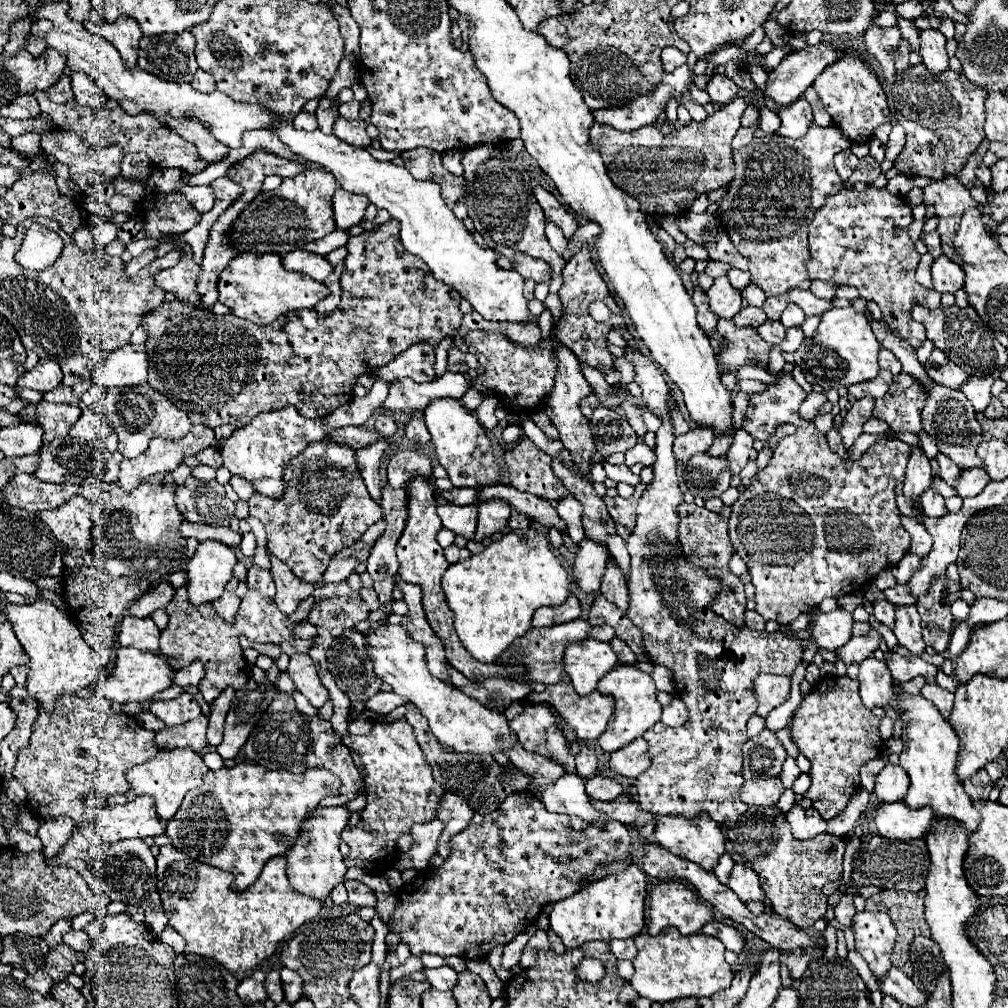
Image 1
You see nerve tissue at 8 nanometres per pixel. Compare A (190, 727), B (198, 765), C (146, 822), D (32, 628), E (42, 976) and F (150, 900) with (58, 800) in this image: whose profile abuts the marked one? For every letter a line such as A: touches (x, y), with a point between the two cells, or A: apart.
A: touches (155, 742)
B: touches (137, 765)
C: touches (101, 809)
D: touches (54, 707)
E: apart
F: touches (85, 823)

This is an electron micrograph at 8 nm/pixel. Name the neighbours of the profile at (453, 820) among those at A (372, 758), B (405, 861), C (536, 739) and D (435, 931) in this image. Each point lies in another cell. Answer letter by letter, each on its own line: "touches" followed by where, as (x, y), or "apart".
A: touches (438, 803)
B: touches (441, 832)
C: apart
D: touches (452, 842)

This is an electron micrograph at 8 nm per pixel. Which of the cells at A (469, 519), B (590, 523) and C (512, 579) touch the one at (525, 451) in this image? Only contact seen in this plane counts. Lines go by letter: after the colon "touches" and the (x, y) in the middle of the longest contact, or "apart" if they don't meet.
A: apart
B: touches (558, 477)
C: apart

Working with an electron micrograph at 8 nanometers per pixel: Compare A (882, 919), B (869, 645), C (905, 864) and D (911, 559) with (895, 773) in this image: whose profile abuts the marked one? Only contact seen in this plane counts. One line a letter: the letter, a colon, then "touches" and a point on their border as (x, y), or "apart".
A: apart
B: apart
C: apart
D: apart

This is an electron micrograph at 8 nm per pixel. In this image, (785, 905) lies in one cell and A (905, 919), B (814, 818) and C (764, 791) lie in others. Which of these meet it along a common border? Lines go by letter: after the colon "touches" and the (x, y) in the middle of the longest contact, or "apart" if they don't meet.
A: apart
B: touches (793, 836)
C: touches (761, 806)

